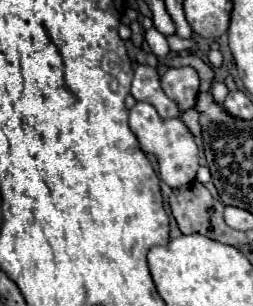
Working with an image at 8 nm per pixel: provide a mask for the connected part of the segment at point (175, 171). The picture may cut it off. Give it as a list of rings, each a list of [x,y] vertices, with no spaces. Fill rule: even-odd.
[[[136,102],[136,106],[130,110],[130,128],[138,140],[138,148],[144,154],[156,156],[160,178],[168,186],[178,188],[196,178],[196,170],[200,166],[200,150],[194,142],[194,134],[180,118],[162,118],[150,102]]]

